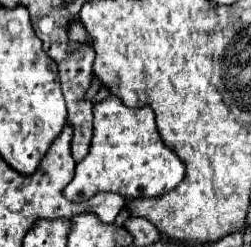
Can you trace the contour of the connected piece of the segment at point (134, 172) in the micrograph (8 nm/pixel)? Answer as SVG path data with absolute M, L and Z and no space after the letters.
M108 97L100 103L96 103L92 111L94 111L92 147L90 147L90 153L86 155L86 159L82 159L76 165L74 179L66 185L64 197L68 197L74 203L86 201L86 199L90 199L90 197L94 197L96 193L102 193L102 191L112 191L112 193L118 193L126 199L160 197L160 195L164 195L164 193L178 187L178 183L184 179L186 167L178 159L178 155L162 143L162 139L158 135L158 129L156 129L156 123L154 123L154 113L152 113L150 107L128 109L126 105L120 105L118 97Z

